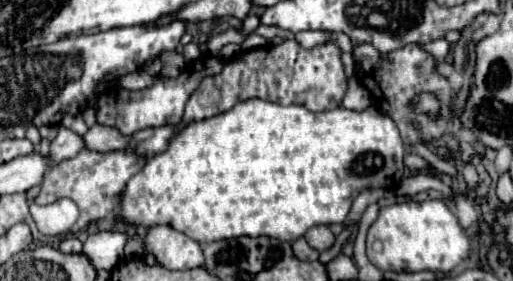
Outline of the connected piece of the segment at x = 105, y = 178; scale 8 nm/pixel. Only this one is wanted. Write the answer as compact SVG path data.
M82 149L76 157L72 157L68 161L60 161L48 171L48 177L44 177L42 191L36 197L36 203L50 205L56 199L70 197L80 209L80 219L76 221L72 231L84 229L88 223L106 217L116 205L120 205L128 179L132 175L136 175L144 167L144 163L146 163L146 157L142 157L134 151L128 151L128 149L126 151L108 151L108 153Z

